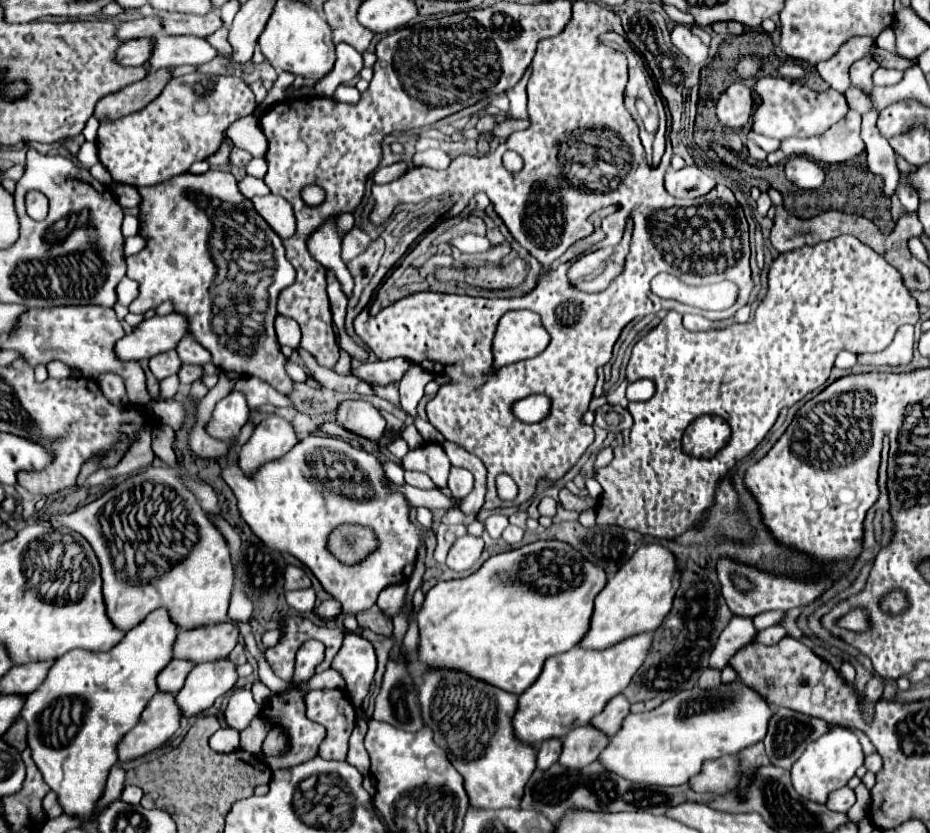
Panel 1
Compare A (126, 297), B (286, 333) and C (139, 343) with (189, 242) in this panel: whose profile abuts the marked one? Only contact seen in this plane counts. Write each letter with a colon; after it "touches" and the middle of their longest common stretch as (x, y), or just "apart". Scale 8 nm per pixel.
A: touches (138, 288)
B: touches (275, 332)
C: touches (186, 318)

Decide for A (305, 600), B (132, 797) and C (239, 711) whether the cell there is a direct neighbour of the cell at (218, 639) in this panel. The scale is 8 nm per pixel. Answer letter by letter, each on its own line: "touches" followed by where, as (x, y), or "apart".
A: apart
B: apart
C: apart

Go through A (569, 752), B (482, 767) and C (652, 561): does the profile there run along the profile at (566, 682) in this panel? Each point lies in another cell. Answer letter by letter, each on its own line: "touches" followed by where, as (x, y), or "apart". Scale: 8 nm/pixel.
A: touches (575, 727)
B: touches (513, 727)
C: touches (614, 643)

